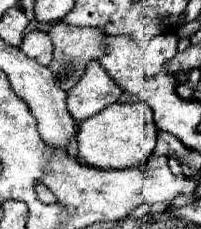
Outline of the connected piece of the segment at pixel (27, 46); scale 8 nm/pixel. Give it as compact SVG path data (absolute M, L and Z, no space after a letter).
M30 31L24 39L22 39L22 45L20 49L30 57L30 59L36 59L38 63L42 65L48 65L50 59L52 59L52 41L48 37L46 31Z

